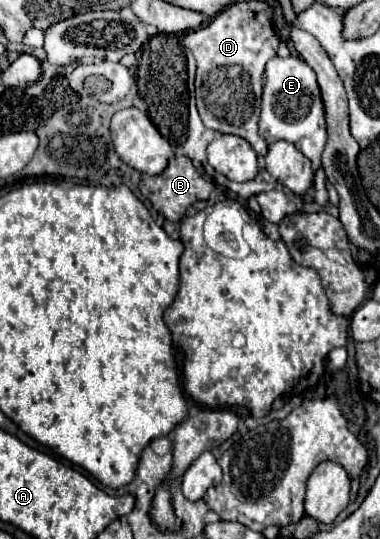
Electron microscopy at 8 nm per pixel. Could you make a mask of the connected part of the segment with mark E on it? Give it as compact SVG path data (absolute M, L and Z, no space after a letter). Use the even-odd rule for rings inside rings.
M296 56L272 58L266 64L266 86L262 94L260 136L270 144L276 140L292 142L310 162L312 170L320 168L320 156L326 144L326 114L314 70Z

